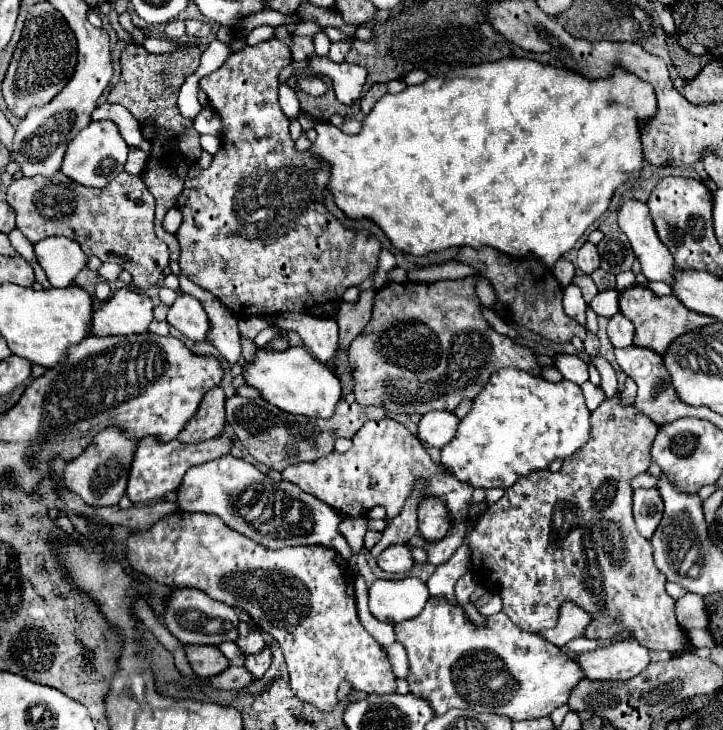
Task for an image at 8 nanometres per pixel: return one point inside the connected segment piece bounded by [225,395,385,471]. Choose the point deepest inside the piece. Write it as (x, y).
(273, 437)

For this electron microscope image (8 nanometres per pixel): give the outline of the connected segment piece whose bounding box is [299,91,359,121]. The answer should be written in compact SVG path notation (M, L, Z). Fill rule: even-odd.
M299 95L299 101L301 101L301 109L305 113L309 113L315 121L329 121L329 117L333 113L341 113L343 117L351 117L357 113L357 105L355 107L345 107L337 101L337 97L333 95L323 95L323 97L311 97L311 95Z

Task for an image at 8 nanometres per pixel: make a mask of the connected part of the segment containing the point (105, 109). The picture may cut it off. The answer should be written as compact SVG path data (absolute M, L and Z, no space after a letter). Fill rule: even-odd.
M103 103L93 111L93 119L95 121L113 121L119 131L121 137L127 141L129 147L139 147L147 156L150 156L152 145L150 142L143 139L141 135L141 123L123 107L123 105L111 105L111 103Z

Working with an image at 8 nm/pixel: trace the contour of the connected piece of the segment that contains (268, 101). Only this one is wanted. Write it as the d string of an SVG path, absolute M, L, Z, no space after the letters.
M269 39L257 45L245 45L243 49L235 51L225 65L221 65L215 73L205 75L199 81L199 87L207 93L209 105L211 109L217 111L217 115L221 117L225 131L223 131L223 147L221 151L213 157L213 163L209 169L201 169L199 165L193 165L189 169L189 175L185 177L185 185L177 197L177 209L183 213L183 225L177 233L179 245L181 245L181 257L179 257L179 265L181 265L181 273L191 279L195 285L199 285L205 291L211 291L235 317L251 317L251 315L277 315L283 311L309 311L313 305L319 303L331 303L331 301L339 301L343 291L349 289L351 285L361 285L375 269L377 269L377 257L379 257L379 241L375 239L373 233L369 231L347 231L323 205L323 197L327 195L327 179L329 179L329 167L327 163L321 163L319 159L313 159L309 155L309 151L305 153L295 153L293 149L293 141L289 137L289 119L285 119L285 115L281 115L281 107L279 107L279 99L277 99L277 77L279 71L283 67L287 67L291 63L291 51L285 47L285 43L281 43L279 39Z

